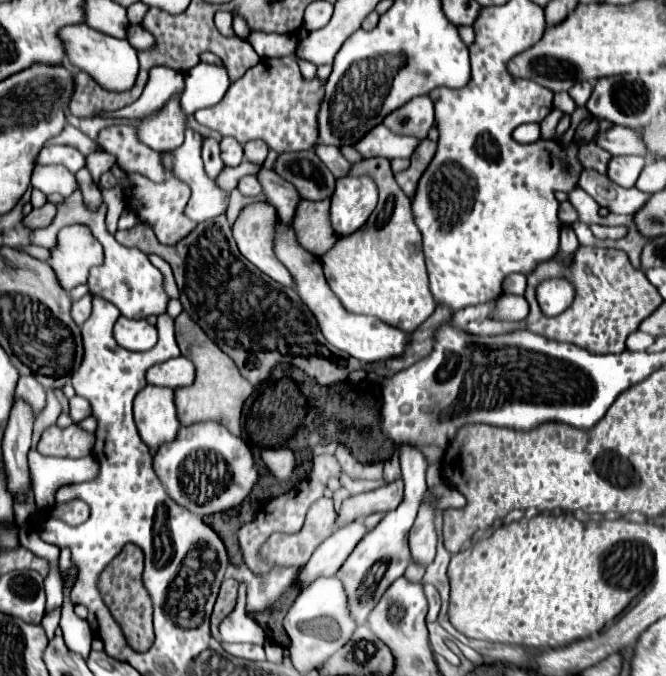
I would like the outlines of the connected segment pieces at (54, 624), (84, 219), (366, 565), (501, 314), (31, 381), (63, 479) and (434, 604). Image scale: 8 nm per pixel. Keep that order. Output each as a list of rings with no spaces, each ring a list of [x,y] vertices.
[[[58,606],[58,610],[46,612],[46,616],[44,616],[44,620],[42,620],[42,626],[44,626],[48,638],[54,636],[54,632],[56,632],[56,628],[58,628],[58,622],[60,622],[60,616],[62,616],[62,606]]]
[[[76,192],[70,198],[66,198],[66,202],[62,206],[58,206],[58,214],[56,214],[52,226],[40,228],[40,230],[32,232],[32,244],[44,246],[44,248],[52,250],[52,246],[58,244],[56,242],[56,234],[64,226],[72,226],[72,224],[84,224],[84,226],[88,226],[92,230],[94,238],[104,246],[104,262],[102,262],[102,266],[96,266],[90,272],[90,278],[88,278],[90,292],[94,296],[102,296],[104,300],[112,302],[122,312],[122,316],[126,316],[126,318],[140,320],[140,318],[146,318],[150,314],[156,314],[156,316],[166,314],[170,296],[164,290],[164,274],[140,250],[136,250],[136,248],[124,248],[122,244],[118,244],[114,240],[114,236],[106,230],[104,216],[106,216],[106,206],[102,206],[98,212],[90,212],[90,210],[86,210],[86,206],[82,202],[82,194]]]
[[[402,446],[400,448],[400,466],[402,466],[402,480],[406,484],[406,494],[404,494],[404,500],[402,504],[388,512],[384,516],[384,520],[372,528],[360,542],[358,546],[354,548],[354,552],[350,554],[350,558],[342,564],[342,568],[338,570],[338,578],[342,580],[346,592],[348,592],[348,598],[350,598],[350,610],[352,610],[352,616],[354,620],[360,624],[368,618],[370,610],[376,606],[376,602],[382,598],[382,594],[386,592],[386,588],[400,576],[404,576],[408,564],[412,562],[410,560],[410,546],[408,546],[408,534],[410,534],[410,528],[414,524],[414,518],[418,514],[418,508],[426,496],[426,470],[430,466],[430,462],[426,460],[426,456],[412,448],[412,446]]]
[[[502,294],[492,310],[492,318],[500,322],[520,322],[526,320],[526,316],[528,316],[528,302],[524,300],[524,296],[514,294]]]
[[[20,376],[16,392],[14,392],[14,402],[26,402],[32,408],[34,418],[46,408],[46,390],[42,388],[42,384],[36,382],[34,376]]]
[[[30,450],[28,454],[28,466],[36,496],[36,506],[40,510],[50,510],[54,504],[56,490],[64,484],[76,484],[86,482],[98,474],[98,462],[94,456],[84,456],[78,460],[70,458],[50,458],[42,456],[36,450]]]
[[[424,584],[424,592],[426,592],[426,598],[428,598],[428,616],[426,616],[426,622],[436,622],[438,618],[438,612],[440,612],[440,596],[438,596],[438,590],[430,584]]]

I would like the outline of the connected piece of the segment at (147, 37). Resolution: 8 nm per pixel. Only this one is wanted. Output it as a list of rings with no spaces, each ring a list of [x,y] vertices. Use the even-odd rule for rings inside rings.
[[[132,24],[128,28],[128,40],[130,40],[130,44],[138,52],[144,52],[144,50],[152,50],[154,48],[154,36],[148,30],[144,30],[142,26],[134,26]]]

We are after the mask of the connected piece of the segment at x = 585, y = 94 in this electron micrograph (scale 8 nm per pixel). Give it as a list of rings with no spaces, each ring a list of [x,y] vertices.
[[[578,82],[576,86],[572,86],[572,88],[570,88],[570,92],[568,92],[568,94],[574,98],[574,102],[578,102],[578,106],[584,106],[584,104],[588,102],[588,98],[590,98],[592,90],[594,90],[592,82]]]

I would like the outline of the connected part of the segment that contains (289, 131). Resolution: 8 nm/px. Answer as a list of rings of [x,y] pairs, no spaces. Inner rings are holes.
[[[294,56],[264,58],[242,78],[232,82],[226,96],[212,108],[200,108],[194,118],[222,136],[236,138],[240,144],[264,140],[276,154],[312,148],[318,140],[316,112],[324,96],[324,82],[304,80]]]

